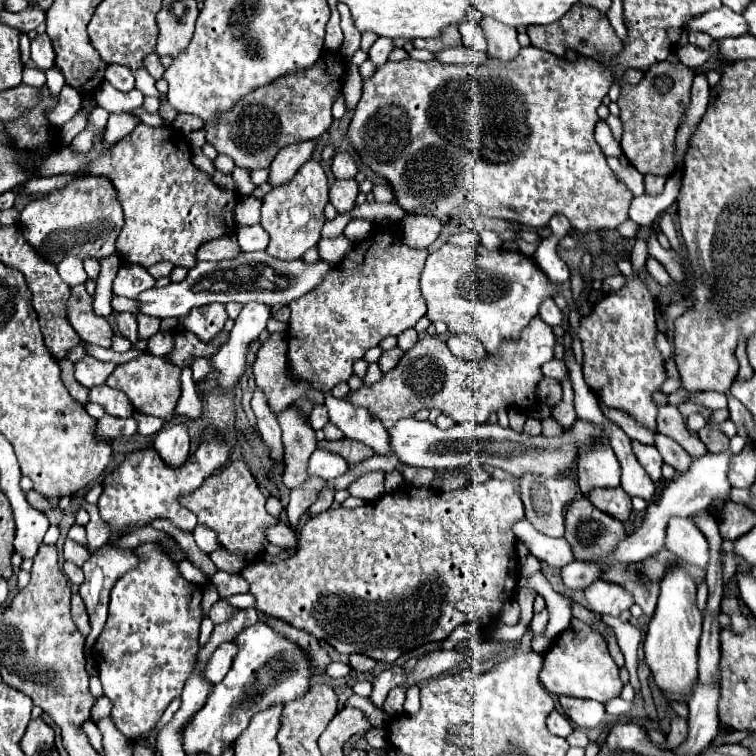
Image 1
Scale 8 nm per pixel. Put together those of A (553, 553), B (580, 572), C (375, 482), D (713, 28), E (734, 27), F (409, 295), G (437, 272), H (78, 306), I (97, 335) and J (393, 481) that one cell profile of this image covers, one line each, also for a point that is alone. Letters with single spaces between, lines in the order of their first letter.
A
B
C
D E
F
G
H I
J

